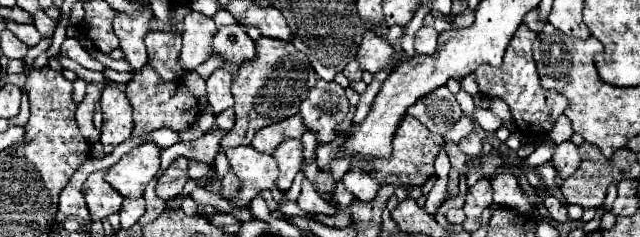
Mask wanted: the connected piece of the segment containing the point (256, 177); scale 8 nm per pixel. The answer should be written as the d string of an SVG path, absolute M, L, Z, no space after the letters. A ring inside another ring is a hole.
M236 146L224 154L232 172L242 180L242 190L238 196L234 196L232 204L246 206L262 192L270 192L276 202L282 200L282 192L274 190L274 182L278 180L278 164L274 162L272 154L258 152L252 146Z

